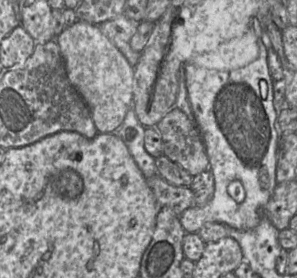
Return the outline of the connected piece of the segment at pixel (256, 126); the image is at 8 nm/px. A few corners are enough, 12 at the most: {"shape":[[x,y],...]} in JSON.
{"shape":[[267,27],[235,70],[185,64],[214,180],[187,233],[265,217],[281,133]]}

